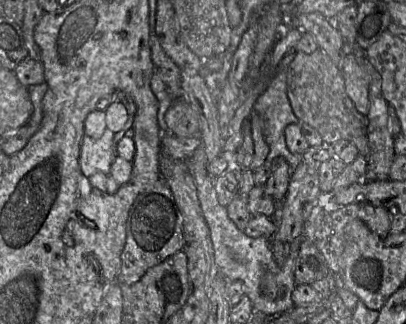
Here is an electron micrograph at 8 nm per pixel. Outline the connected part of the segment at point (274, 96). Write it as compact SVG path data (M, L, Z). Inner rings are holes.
M286 69L269 80L266 89L254 104L254 111L264 120L264 136L269 146L266 160L272 161L276 157L283 157L293 172L302 162L302 157L289 151L283 131L287 125L299 124L300 121L288 99Z

